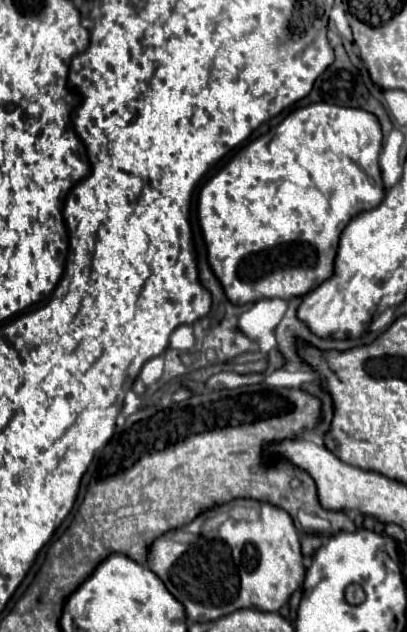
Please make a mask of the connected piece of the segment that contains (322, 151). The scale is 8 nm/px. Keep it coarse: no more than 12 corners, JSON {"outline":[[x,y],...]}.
{"outline":[[293,109],[199,193],[237,303],[301,297],[383,197],[381,125]]}

